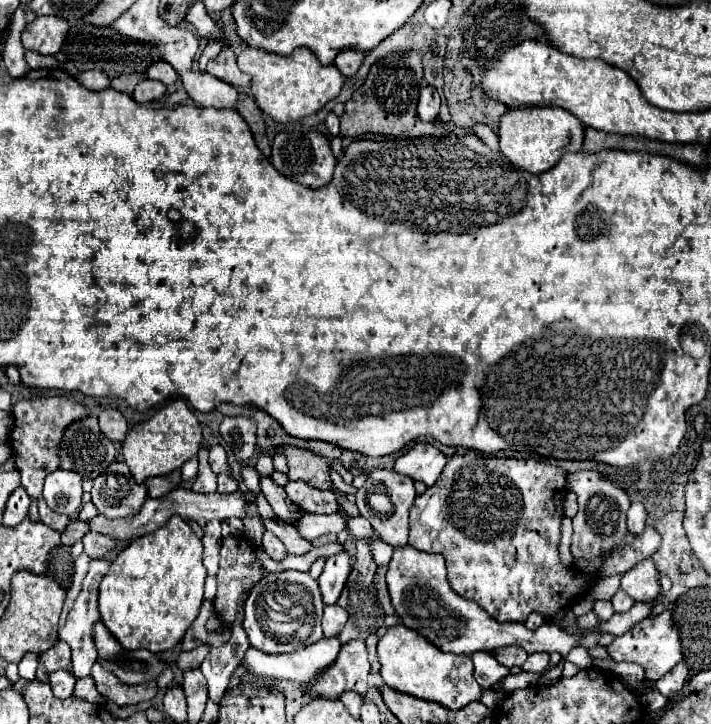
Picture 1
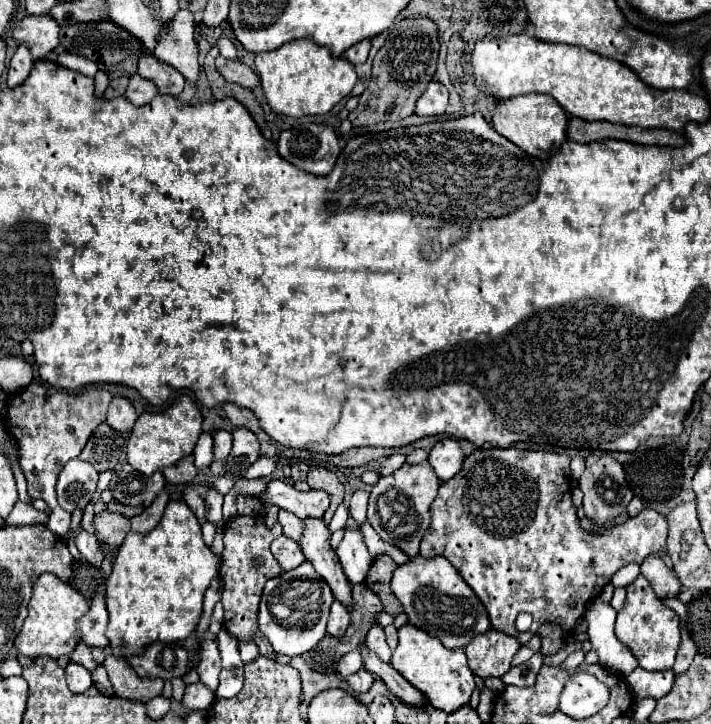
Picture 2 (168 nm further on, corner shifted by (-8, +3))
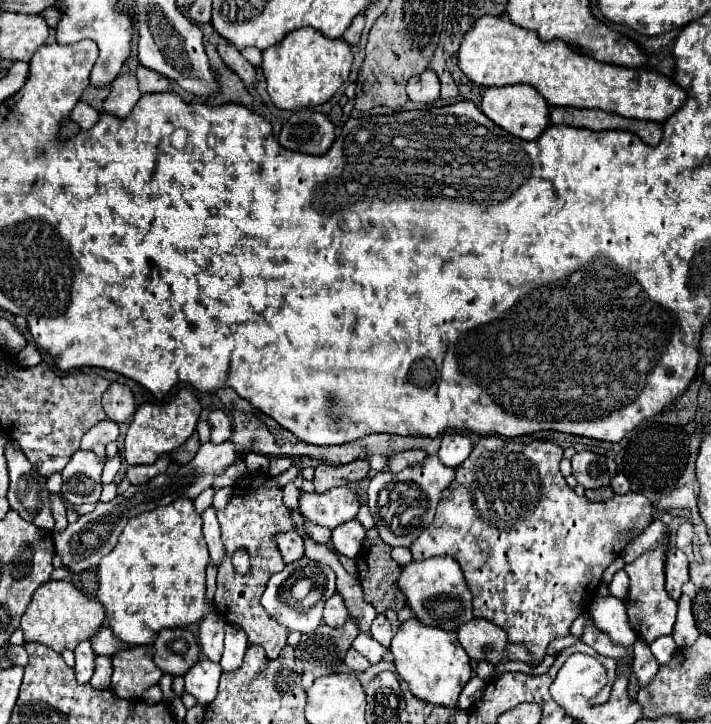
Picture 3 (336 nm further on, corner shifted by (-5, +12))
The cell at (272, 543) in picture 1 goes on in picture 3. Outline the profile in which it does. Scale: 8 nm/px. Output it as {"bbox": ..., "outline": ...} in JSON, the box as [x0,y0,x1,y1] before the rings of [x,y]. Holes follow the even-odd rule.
{"bbox":[277,530,305,564],"outline":[[[295,530],[277,536],[277,544],[279,544],[279,550],[283,554],[285,564],[291,564],[291,562],[295,562],[295,560],[299,560],[299,558],[305,556],[303,538]]]}

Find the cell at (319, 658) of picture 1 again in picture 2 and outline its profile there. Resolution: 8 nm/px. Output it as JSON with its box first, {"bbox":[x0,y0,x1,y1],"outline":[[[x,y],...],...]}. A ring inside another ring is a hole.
{"bbox":[336,651,364,681],"outline":[[[350,651],[350,653],[346,653],[346,655],[342,655],[342,657],[340,657],[336,677],[338,677],[338,679],[342,679],[342,681],[346,681],[352,673],[360,671],[362,667],[364,667],[364,663],[362,663],[362,655],[360,655],[358,651]]]}

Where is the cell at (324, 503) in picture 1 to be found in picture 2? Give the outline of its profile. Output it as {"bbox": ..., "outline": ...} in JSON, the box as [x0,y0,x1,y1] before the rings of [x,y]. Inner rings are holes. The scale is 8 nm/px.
{"bbox":[258,479,330,519],"outline":[[[272,479],[266,485],[266,491],[258,497],[264,505],[276,505],[280,509],[292,511],[300,519],[304,517],[322,517],[330,505],[330,497],[324,491],[300,493],[290,483]]]}

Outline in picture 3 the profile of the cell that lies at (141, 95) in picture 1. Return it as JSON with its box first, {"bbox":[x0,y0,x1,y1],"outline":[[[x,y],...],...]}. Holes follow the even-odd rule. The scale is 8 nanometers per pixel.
{"bbox":[103,72,141,118],"outline":[[[125,72],[111,84],[111,92],[103,102],[103,112],[113,114],[117,118],[125,118],[129,116],[129,112],[133,110],[139,98],[141,98],[141,92],[137,90],[135,74]]]}

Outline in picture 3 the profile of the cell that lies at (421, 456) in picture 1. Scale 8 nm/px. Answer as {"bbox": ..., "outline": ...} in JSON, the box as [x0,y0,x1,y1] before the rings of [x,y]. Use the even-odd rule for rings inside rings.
{"bbox":[439,432,473,468],"outline":[[[447,432],[441,438],[441,448],[439,448],[439,460],[447,466],[457,468],[459,464],[465,462],[469,452],[473,450],[473,442],[467,432]]]}

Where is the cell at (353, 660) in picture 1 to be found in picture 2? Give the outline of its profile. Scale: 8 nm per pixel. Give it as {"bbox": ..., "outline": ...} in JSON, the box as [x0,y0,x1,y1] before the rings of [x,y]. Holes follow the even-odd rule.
{"bbox":[366,627,392,663],"outline":[[[372,627],[370,631],[368,631],[368,635],[366,635],[366,649],[368,651],[372,651],[378,659],[382,659],[384,663],[390,663],[390,655],[392,655],[392,651],[390,651],[390,647],[386,645],[386,641],[384,641],[384,631],[382,631],[382,627]]]}

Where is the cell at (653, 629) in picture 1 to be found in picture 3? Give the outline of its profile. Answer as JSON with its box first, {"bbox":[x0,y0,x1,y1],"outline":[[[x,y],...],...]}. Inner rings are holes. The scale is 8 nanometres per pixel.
{"bbox":[625,540,677,644],"outline":[[[665,540],[657,548],[643,552],[631,564],[625,564],[625,572],[631,578],[629,598],[627,598],[629,620],[631,620],[631,626],[637,632],[637,636],[643,638],[647,644],[651,644],[655,638],[659,638],[663,634],[671,634],[673,624],[675,624],[675,614],[677,614],[677,602],[665,590],[665,552],[669,550],[667,542],[669,540]]]}

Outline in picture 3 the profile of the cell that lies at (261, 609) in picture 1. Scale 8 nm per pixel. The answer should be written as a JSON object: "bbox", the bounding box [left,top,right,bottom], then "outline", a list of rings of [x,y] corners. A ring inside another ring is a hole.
{"bbox":[261,558,335,632],"outline":[[[301,558],[289,566],[285,566],[285,570],[273,574],[267,582],[267,590],[261,598],[261,604],[265,606],[265,610],[275,618],[279,620],[283,626],[287,626],[289,630],[299,630],[299,632],[313,632],[319,624],[321,624],[321,612],[323,612],[323,606],[325,606],[325,600],[331,598],[335,594],[335,574],[331,570],[325,570],[325,592],[319,596],[319,600],[315,600],[315,604],[311,602],[303,602],[303,600],[295,600],[291,592],[287,592],[287,582],[289,580],[299,580],[299,576],[303,574],[303,570],[311,566],[311,560],[309,558]]]}

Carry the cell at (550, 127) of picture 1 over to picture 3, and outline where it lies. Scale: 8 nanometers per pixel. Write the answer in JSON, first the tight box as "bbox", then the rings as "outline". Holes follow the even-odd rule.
{"bbox":[481,84,549,140],"outline":[[[519,84],[519,86],[501,86],[501,88],[485,88],[481,94],[481,112],[491,118],[497,126],[507,130],[509,134],[523,138],[523,140],[535,140],[543,134],[543,130],[549,126],[549,104],[545,98],[531,86]]]}

